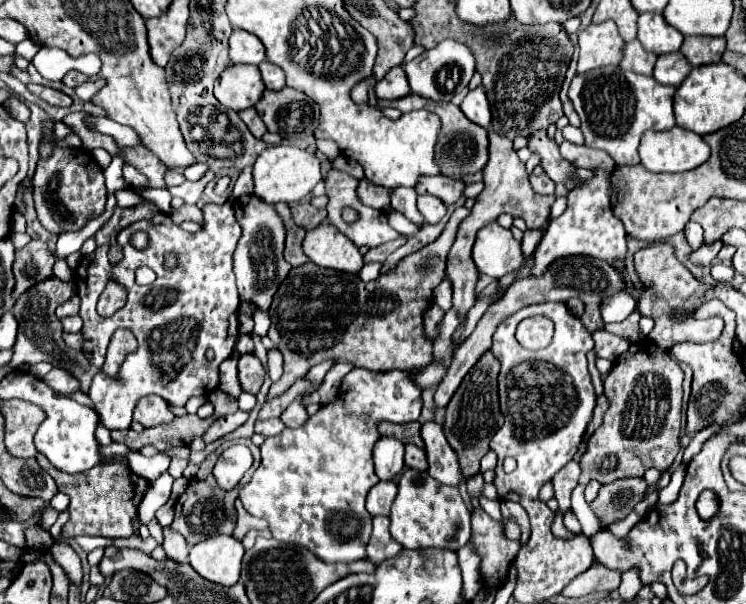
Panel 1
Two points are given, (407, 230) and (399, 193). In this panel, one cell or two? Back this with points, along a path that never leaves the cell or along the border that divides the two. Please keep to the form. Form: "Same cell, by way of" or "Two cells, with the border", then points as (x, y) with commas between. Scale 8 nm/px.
Two cells, with the border (391, 209), (400, 211), (400, 213), (402, 213), (404, 217), (407, 217), (410, 221), (414, 222), (415, 224), (419, 224), (420, 226), (422, 226)

